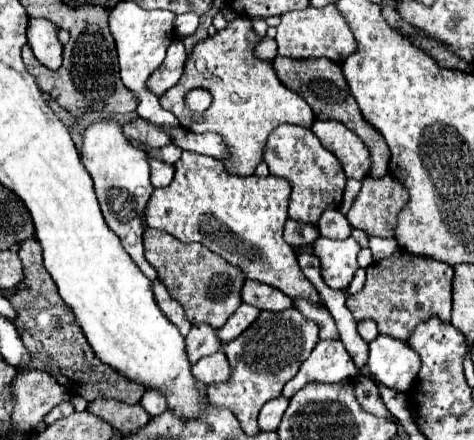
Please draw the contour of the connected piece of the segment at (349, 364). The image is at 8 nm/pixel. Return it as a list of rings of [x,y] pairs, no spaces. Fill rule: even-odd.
[[[320,340],[306,362],[300,366],[298,374],[286,382],[284,396],[292,398],[308,382],[340,382],[344,378],[354,378],[358,374],[356,364],[348,358],[344,344],[340,340]]]

